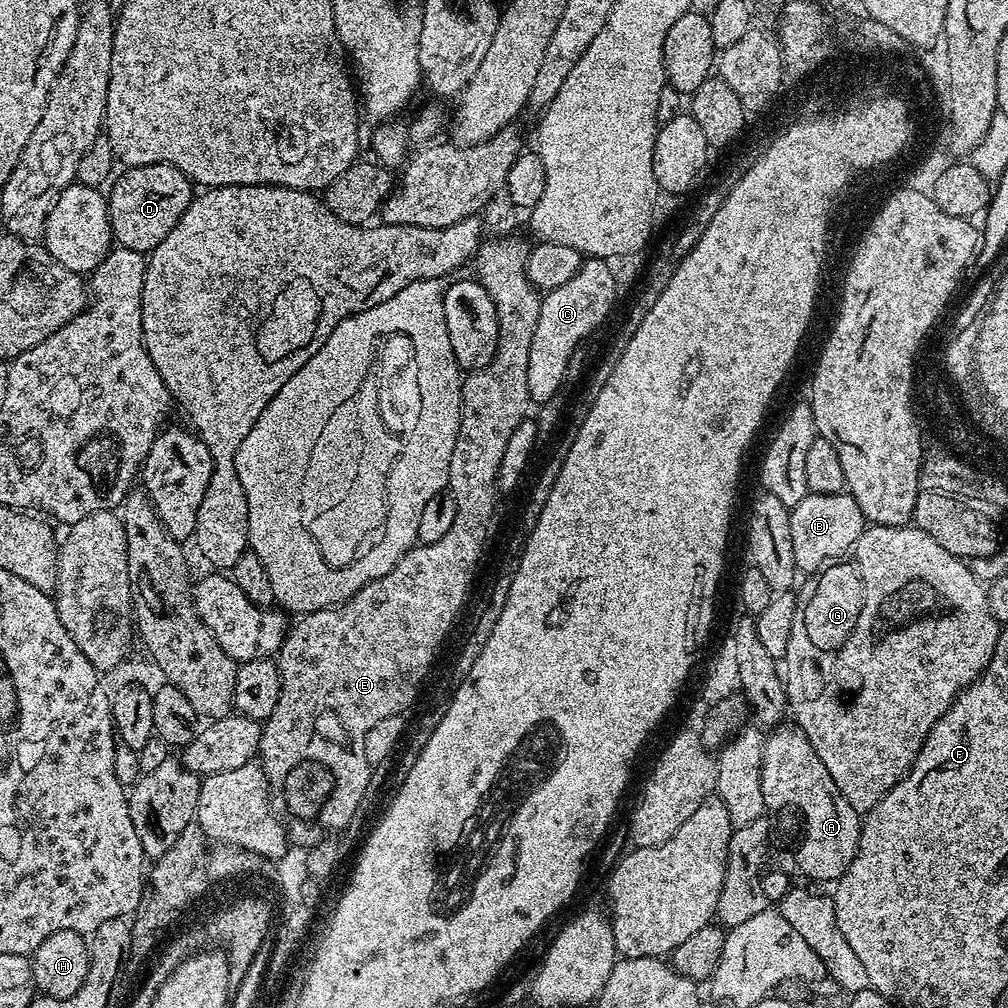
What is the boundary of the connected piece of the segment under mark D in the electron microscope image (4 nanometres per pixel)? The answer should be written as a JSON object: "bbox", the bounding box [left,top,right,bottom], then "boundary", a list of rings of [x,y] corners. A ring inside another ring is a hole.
{"bbox":[106,164,194,254],"boundary":[[[169,164],[128,166],[123,171],[120,177],[117,175],[111,181],[106,192],[112,238],[119,247],[148,254],[162,238],[166,238],[166,234],[170,234],[170,230],[174,230],[178,218],[182,218],[194,198],[194,185]]]}

